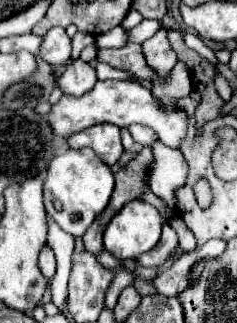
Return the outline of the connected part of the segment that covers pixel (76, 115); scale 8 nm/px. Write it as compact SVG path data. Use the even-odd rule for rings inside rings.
M107 79L107 81L97 81L95 87L81 97L63 95L47 113L47 123L51 123L51 129L55 131L55 137L59 137L59 139L67 139L69 135L79 133L79 131L99 125L99 123L113 123L117 127L141 123L141 125L151 127L165 145L177 149L181 139L185 137L185 131L187 131L187 113L181 109L175 109L173 113L165 113L159 107L159 103L153 99L151 91L145 89L139 81ZM113 119L125 119L125 123L113 121Z

